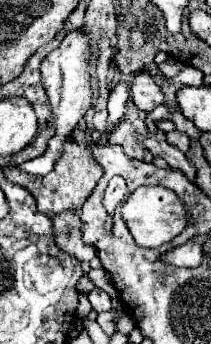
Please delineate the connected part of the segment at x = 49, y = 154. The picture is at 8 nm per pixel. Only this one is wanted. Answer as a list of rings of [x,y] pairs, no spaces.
[[[78,28],[78,30],[68,30],[64,40],[60,42],[60,46],[56,50],[52,50],[42,60],[42,64],[40,64],[42,84],[44,84],[44,90],[48,96],[48,104],[52,108],[52,114],[46,120],[46,126],[50,130],[54,130],[54,136],[48,140],[48,148],[44,150],[44,154],[20,164],[18,166],[20,170],[24,170],[32,176],[46,176],[54,168],[56,160],[60,158],[64,142],[70,138],[70,134],[76,130],[78,122],[92,108],[92,68],[90,68],[92,56],[94,56],[92,54],[92,38],[84,28]]]

